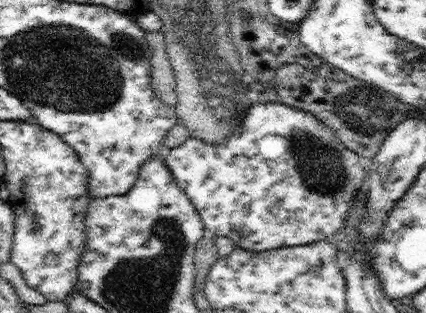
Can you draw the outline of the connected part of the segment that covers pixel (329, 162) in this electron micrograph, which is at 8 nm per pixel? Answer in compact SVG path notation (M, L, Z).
M258 102L250 105L247 109L242 124L238 123L236 130L232 130L227 142L221 145L214 145L203 142L201 139L188 138L184 143L164 151L163 162L170 168L178 187L188 195L191 202L198 210L200 217L205 225L206 233L212 236L226 236L232 238L235 247L253 252L273 250L283 247L301 246L313 244L314 242L324 242L333 239L345 225L347 213L351 208L351 201L358 192L363 192L366 187L367 169L364 165L364 157L355 151L350 151L335 134L334 130L324 127L324 123L318 123L314 115L307 111L299 110L297 107L287 106L285 103L278 102Z

